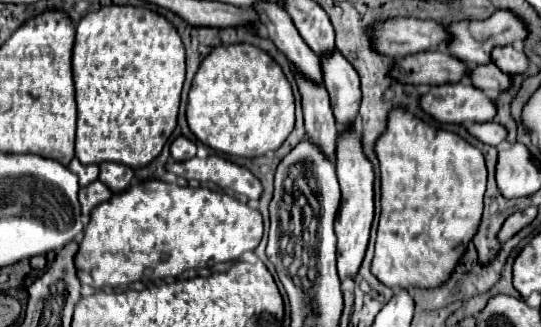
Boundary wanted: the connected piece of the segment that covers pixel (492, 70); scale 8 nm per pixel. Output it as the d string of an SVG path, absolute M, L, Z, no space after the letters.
M487 63L487 65L475 65L475 67L469 67L469 81L471 85L475 85L477 89L489 93L491 97L495 97L499 91L507 89L509 87L509 77L507 73L503 73L497 65L493 63Z

